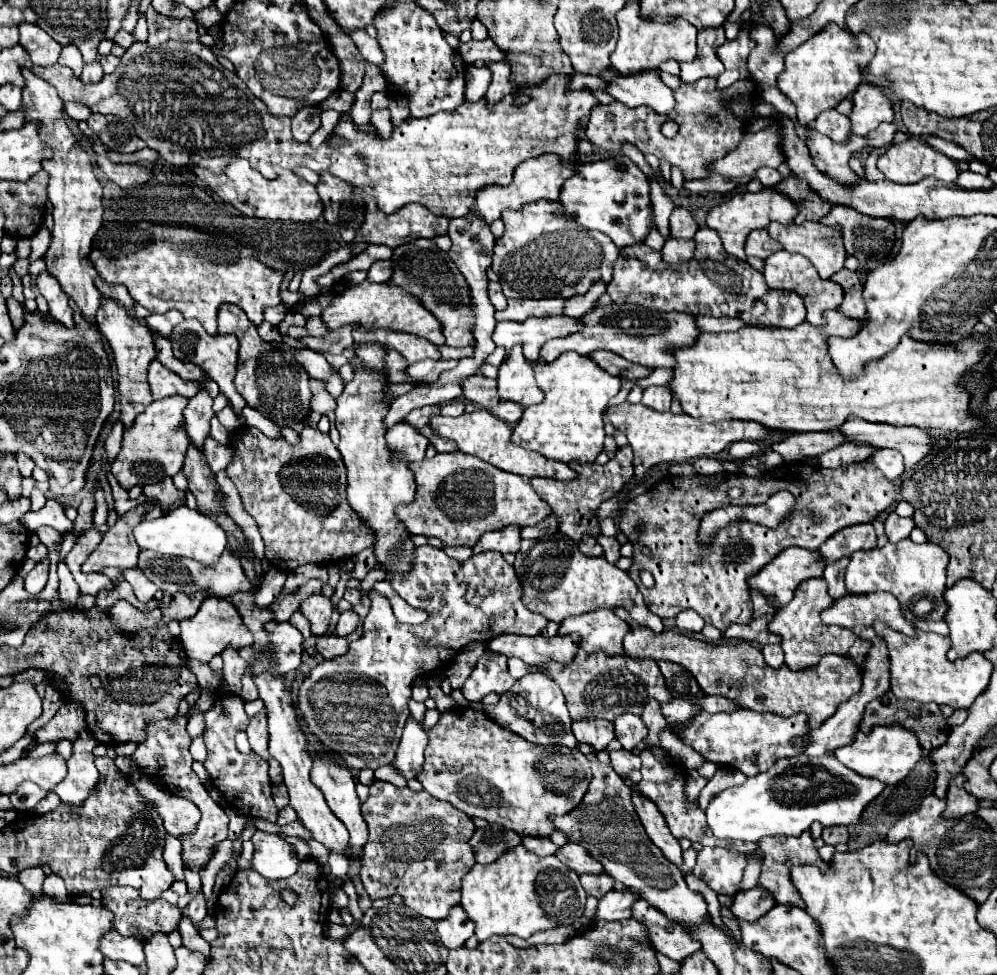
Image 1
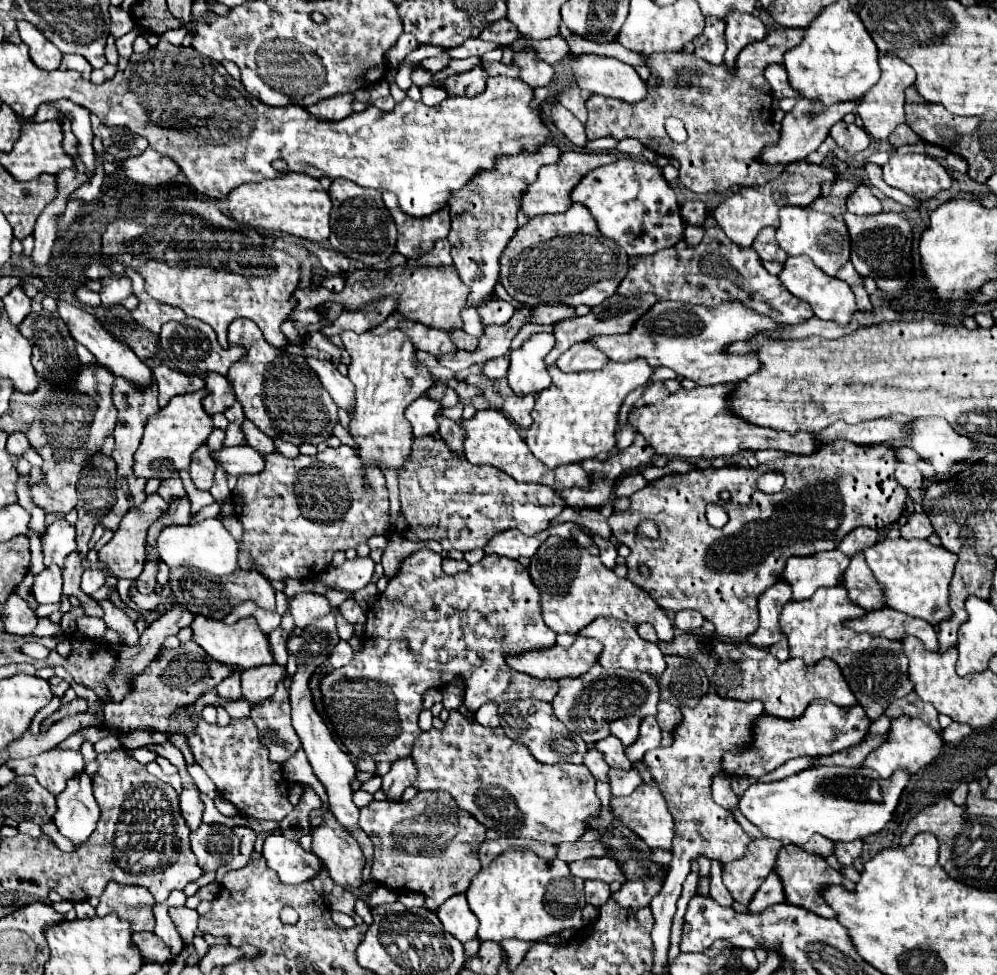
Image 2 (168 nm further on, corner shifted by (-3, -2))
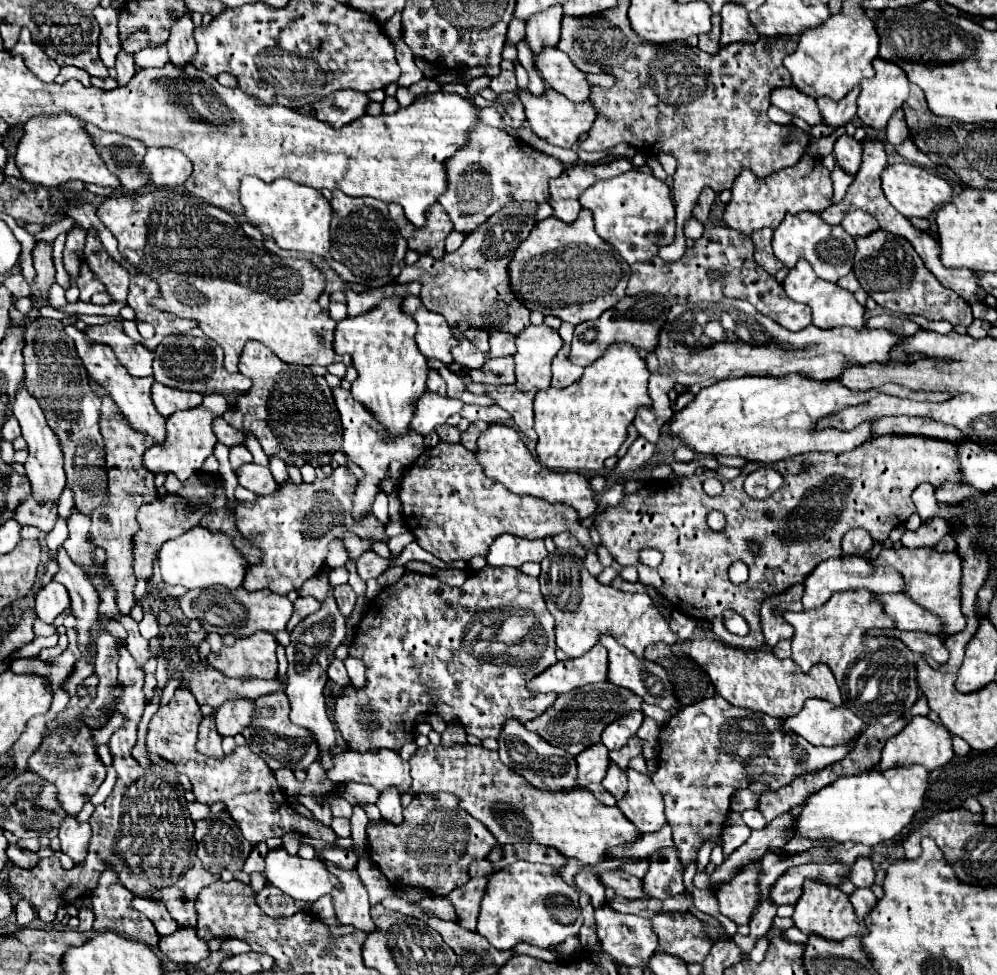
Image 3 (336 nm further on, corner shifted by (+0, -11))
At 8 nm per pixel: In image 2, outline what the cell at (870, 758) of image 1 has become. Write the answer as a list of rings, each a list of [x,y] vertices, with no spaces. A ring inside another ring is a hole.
[[[899,716],[891,724],[889,740],[871,752],[863,766],[877,770],[881,774],[881,778],[889,778],[893,774],[893,770],[897,770],[897,768],[907,768],[911,774],[915,774],[917,770],[925,768],[933,758],[937,758],[941,748],[943,748],[941,736],[937,736],[935,730],[931,730],[921,718]]]

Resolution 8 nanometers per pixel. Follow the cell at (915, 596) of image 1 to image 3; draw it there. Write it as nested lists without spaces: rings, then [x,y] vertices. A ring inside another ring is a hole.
[[[924,547],[924,549],[884,549],[880,557],[874,561],[874,565],[890,565],[894,567],[902,579],[904,579],[904,593],[918,603],[922,609],[932,613],[942,621],[940,637],[954,635],[966,627],[966,621],[960,611],[960,575],[962,575],[962,559],[952,553],[938,553],[936,549]]]

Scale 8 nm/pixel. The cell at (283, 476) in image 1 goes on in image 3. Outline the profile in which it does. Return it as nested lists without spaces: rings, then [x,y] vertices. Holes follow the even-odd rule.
[[[338,465],[326,479],[312,483],[292,483],[288,479],[268,497],[256,497],[254,503],[238,503],[234,509],[236,527],[244,539],[256,543],[262,551],[262,561],[248,565],[242,585],[248,591],[270,589],[278,595],[298,591],[306,579],[324,569],[330,541],[344,539],[346,531],[372,543],[388,543],[386,525],[378,521],[372,511],[368,511],[364,519],[354,519],[352,497],[356,487],[358,479],[354,473],[346,465]]]

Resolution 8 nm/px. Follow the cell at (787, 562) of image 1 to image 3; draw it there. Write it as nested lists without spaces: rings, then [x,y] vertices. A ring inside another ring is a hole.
[[[842,555],[838,559],[828,559],[820,563],[810,575],[806,575],[802,605],[804,609],[814,609],[824,605],[832,597],[832,593],[856,589],[868,589],[872,593],[900,593],[900,575],[896,575],[896,571],[892,571],[890,567],[872,567],[872,563],[862,557]]]

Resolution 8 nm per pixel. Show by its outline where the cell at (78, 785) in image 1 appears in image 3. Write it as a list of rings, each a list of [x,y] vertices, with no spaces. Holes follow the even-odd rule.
[[[66,815],[60,823],[58,837],[62,841],[62,853],[74,859],[74,863],[82,863],[88,855],[88,843],[92,837],[90,825],[80,823],[76,815]]]

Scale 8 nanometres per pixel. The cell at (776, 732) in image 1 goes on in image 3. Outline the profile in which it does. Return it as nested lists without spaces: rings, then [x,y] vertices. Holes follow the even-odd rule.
[[[808,699],[798,715],[784,721],[782,731],[788,735],[800,735],[816,747],[834,747],[848,745],[864,727],[864,721],[850,709],[834,707],[822,699]]]

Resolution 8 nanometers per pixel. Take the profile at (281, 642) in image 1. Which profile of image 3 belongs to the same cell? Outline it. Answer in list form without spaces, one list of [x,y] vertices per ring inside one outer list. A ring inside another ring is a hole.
[[[230,699],[216,709],[216,727],[220,735],[236,735],[242,733],[254,715],[254,701],[252,699]]]

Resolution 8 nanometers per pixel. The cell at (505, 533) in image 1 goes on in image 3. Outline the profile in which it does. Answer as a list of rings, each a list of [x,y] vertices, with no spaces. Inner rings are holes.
[[[500,535],[500,539],[496,539],[490,545],[488,551],[488,565],[494,567],[522,567],[528,561],[540,563],[544,557],[548,555],[544,541],[536,539],[536,541],[526,541],[526,539],[516,539],[512,535]]]

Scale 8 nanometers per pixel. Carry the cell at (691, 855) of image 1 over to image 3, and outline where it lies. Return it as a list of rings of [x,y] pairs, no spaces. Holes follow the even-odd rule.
[[[642,860],[634,863],[624,863],[619,868],[624,870],[630,875],[634,875],[639,879],[643,878],[643,873],[648,870],[650,862],[648,860]]]

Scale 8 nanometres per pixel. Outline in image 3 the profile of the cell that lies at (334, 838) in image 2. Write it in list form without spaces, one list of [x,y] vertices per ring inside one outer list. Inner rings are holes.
[[[320,859],[328,871],[332,871],[338,881],[342,883],[340,889],[332,891],[332,901],[336,909],[336,919],[344,925],[354,925],[356,929],[364,933],[372,933],[376,929],[372,917],[370,917],[370,903],[364,883],[358,877],[356,867],[354,869],[342,869],[332,861]]]

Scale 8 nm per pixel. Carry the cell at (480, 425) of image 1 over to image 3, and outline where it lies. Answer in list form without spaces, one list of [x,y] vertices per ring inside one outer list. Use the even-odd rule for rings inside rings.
[[[492,423],[478,437],[478,449],[474,457],[476,457],[476,463],[482,465],[484,475],[504,483],[504,487],[508,487],[516,495],[532,495],[532,497],[546,499],[550,503],[556,503],[556,501],[566,503],[578,511],[580,519],[586,519],[596,511],[594,493],[588,487],[588,479],[584,475],[572,473],[572,471],[548,471],[540,467],[540,463],[532,457],[532,453],[520,439],[518,431],[504,423]]]

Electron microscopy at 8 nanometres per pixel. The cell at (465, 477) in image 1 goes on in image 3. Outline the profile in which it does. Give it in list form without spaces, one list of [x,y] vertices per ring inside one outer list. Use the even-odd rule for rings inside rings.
[[[440,441],[436,447],[426,449],[412,465],[404,467],[404,475],[400,479],[398,497],[402,501],[402,515],[410,527],[410,531],[416,535],[416,541],[422,549],[436,555],[444,563],[452,561],[468,561],[474,555],[486,557],[488,547],[492,541],[504,533],[522,537],[522,539],[544,539],[558,535],[562,531],[568,531],[574,535],[582,547],[596,551],[596,547],[590,541],[588,529],[580,523],[580,517],[576,509],[564,505],[564,503],[548,503],[544,499],[536,499],[530,495],[512,495],[502,483],[496,483],[476,467],[476,461],[472,459],[472,451],[468,451],[464,445],[448,445]]]

